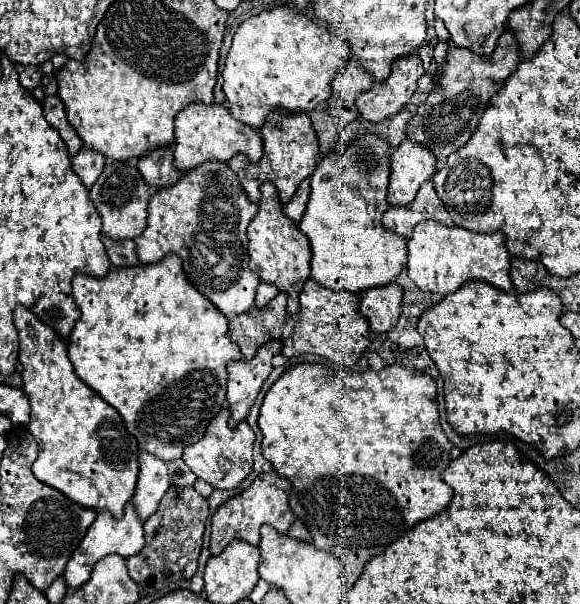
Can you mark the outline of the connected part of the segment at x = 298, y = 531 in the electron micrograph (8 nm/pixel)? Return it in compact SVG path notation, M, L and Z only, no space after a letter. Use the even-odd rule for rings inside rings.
M297 519L297 521L293 521L293 525L289 527L289 531L287 531L287 535L289 537L293 537L293 539L301 539L301 541L311 541L311 535L309 535L309 531L307 531L307 527Z

